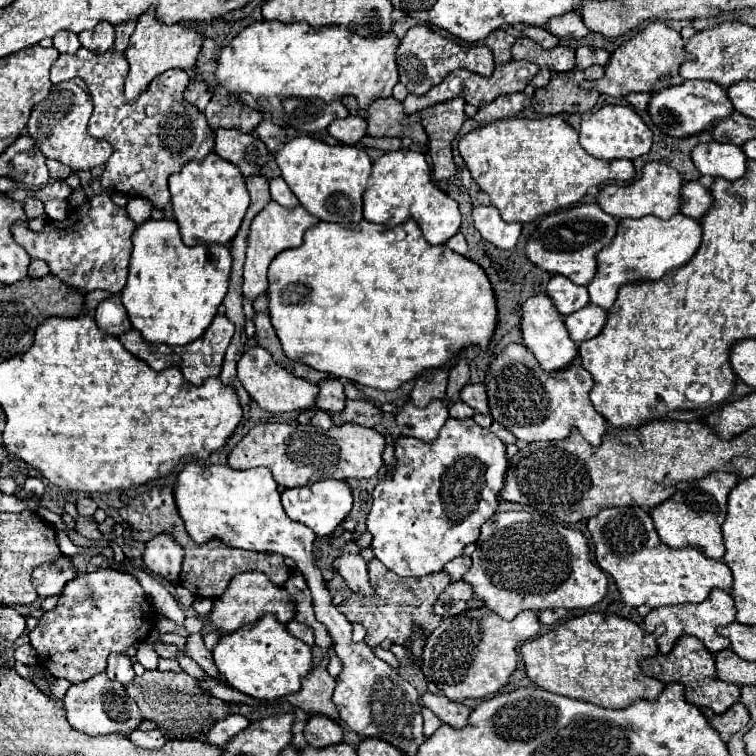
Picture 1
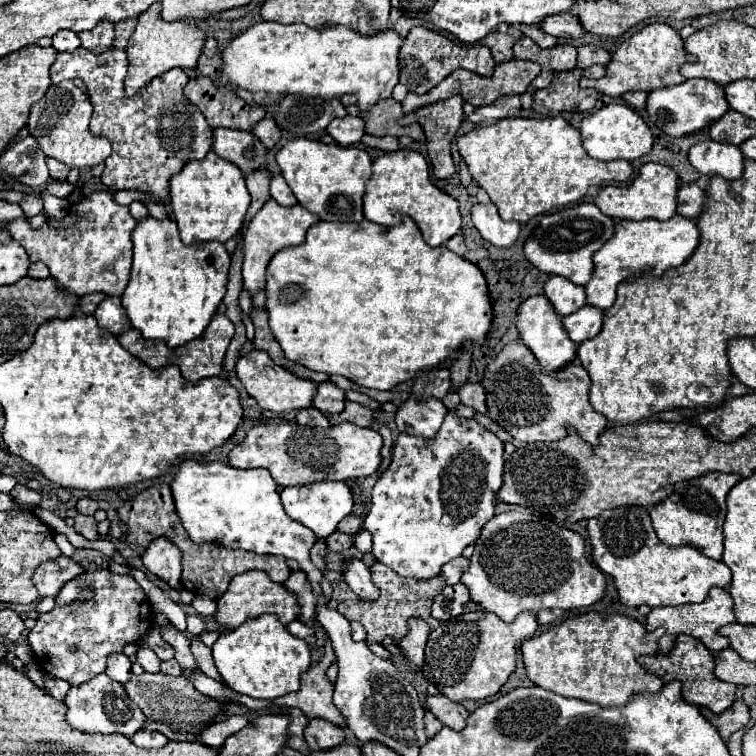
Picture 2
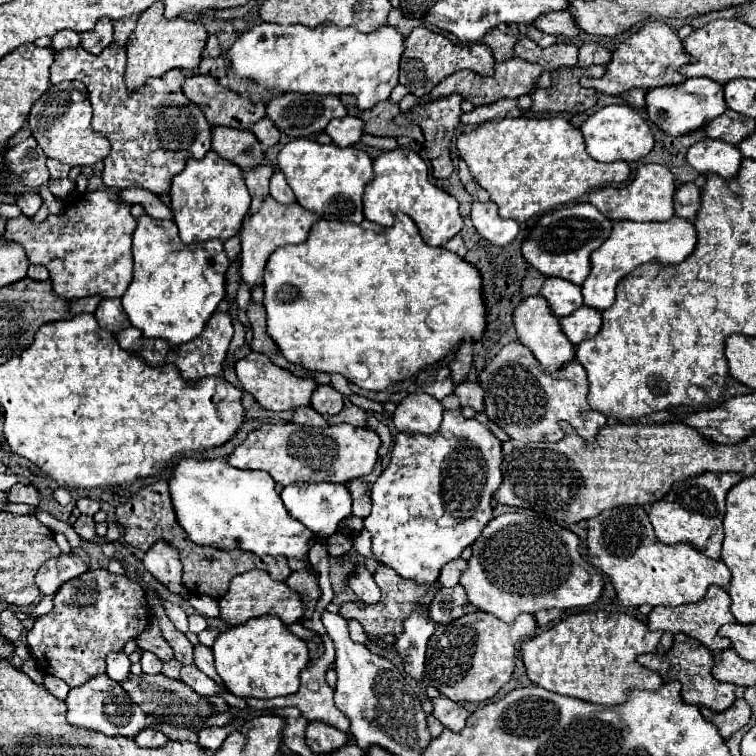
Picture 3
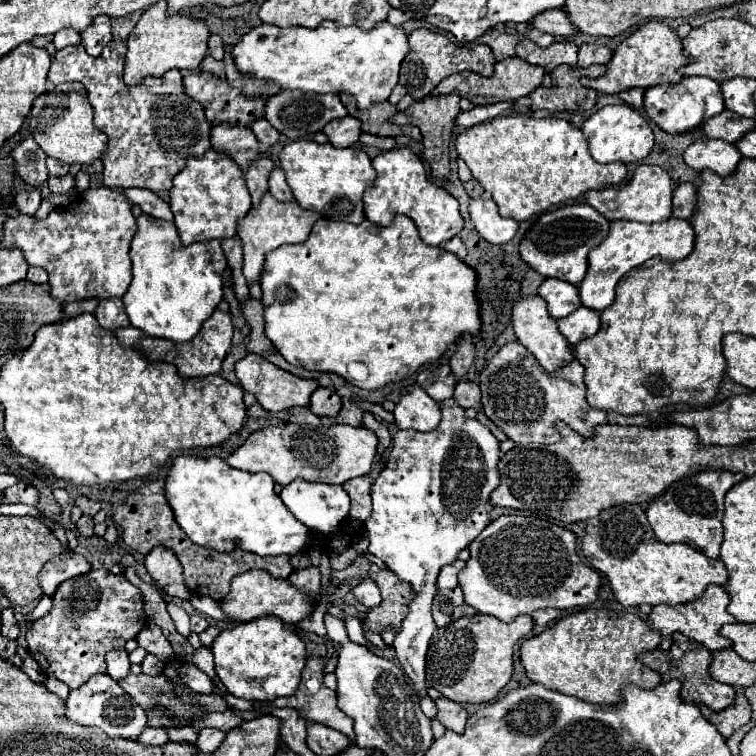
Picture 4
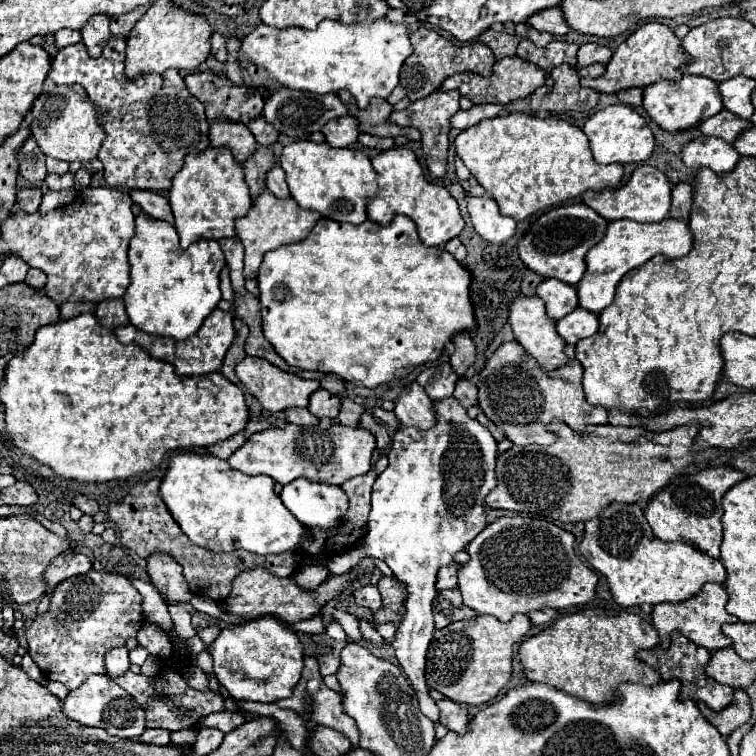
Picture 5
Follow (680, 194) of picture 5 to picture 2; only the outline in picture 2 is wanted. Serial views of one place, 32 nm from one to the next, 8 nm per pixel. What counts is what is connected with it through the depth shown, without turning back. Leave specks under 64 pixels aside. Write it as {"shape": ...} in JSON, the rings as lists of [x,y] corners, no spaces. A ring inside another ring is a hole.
{"shape":[[[694,182],[684,184],[678,190],[678,208],[676,208],[676,212],[682,214],[684,218],[690,218],[690,220],[696,222],[700,212],[702,212],[704,202],[706,202],[706,194],[698,184],[694,184]]]}

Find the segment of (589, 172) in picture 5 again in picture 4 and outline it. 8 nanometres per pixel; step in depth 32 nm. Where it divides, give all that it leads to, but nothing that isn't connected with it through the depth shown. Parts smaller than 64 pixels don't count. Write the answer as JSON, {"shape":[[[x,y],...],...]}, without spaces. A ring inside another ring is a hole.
{"shape":[[[524,114],[492,118],[458,134],[454,146],[472,176],[498,204],[500,216],[518,222],[566,200],[574,200],[586,190],[602,190],[626,178],[626,166],[622,162],[596,164],[582,130],[560,118],[538,120]]]}

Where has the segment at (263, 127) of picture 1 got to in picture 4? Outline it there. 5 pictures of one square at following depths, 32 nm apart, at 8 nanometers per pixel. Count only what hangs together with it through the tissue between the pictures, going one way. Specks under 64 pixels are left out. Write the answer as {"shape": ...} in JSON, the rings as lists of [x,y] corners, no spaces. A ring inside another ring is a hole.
{"shape":[[[258,118],[252,126],[252,132],[254,132],[254,136],[258,138],[258,142],[264,146],[264,148],[270,148],[272,144],[276,144],[278,142],[278,132],[276,132],[276,128],[266,120],[266,118]]]}

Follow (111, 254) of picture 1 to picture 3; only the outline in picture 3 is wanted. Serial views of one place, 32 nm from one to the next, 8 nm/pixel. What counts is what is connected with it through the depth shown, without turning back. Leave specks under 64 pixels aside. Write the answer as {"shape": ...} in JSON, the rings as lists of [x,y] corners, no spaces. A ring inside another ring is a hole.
{"shape":[[[104,188],[82,194],[76,202],[72,202],[64,212],[50,214],[44,222],[34,224],[28,216],[18,216],[6,222],[6,238],[8,242],[16,242],[24,248],[30,264],[42,264],[50,272],[50,282],[54,294],[64,300],[78,300],[84,296],[102,296],[114,298],[122,296],[132,280],[132,234],[136,230],[136,218],[130,214],[130,204],[122,202],[118,192]]]}

